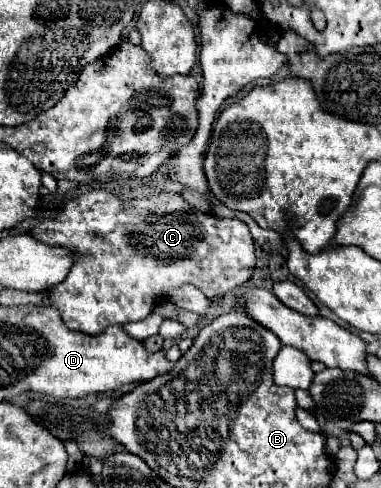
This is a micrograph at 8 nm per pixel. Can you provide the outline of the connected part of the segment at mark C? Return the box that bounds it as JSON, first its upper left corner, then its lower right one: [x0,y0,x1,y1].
[32,190,256,334]

